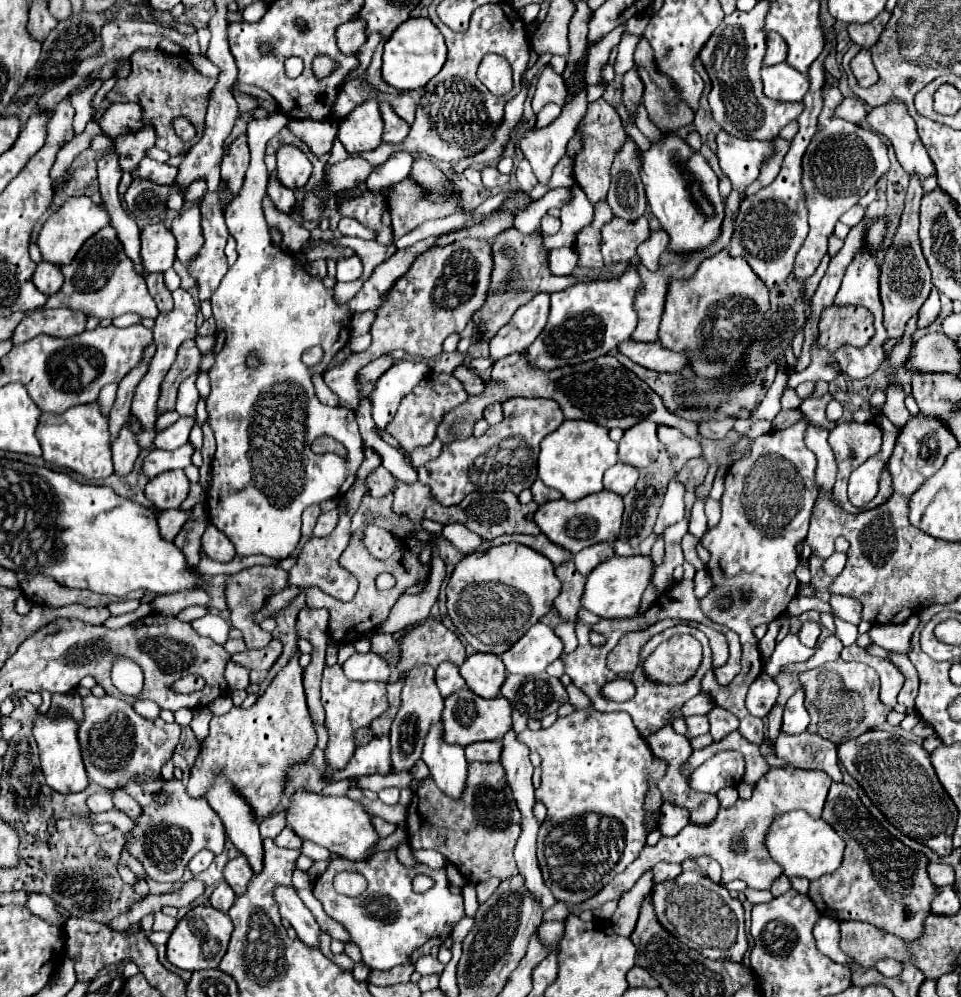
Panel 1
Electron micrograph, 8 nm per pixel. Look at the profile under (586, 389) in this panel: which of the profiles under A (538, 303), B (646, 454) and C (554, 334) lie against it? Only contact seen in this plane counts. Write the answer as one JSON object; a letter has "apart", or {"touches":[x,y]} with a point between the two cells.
{"A":{"touches":[509,354]},"B":{"touches":[641,420]},"C":{"touches":[560,367]}}

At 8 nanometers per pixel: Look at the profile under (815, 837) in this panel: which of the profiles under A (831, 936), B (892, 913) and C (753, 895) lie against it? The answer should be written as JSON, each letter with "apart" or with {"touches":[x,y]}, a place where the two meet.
{"A":"apart","B":{"touches":[843,852]},"C":"apart"}

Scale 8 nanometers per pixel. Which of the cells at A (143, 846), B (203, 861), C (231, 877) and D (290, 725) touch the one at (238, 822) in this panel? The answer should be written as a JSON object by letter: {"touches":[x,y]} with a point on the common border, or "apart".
{"A":{"touches":[216,814]},"B":"apart","C":{"touches":[248,862]},"D":{"touches":[237,791]}}

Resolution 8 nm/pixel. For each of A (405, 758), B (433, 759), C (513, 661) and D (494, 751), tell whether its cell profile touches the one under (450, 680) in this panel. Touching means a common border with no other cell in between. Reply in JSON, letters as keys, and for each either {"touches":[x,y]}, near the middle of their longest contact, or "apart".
{"A":{"touches":[436,684]},"B":"apart","C":"apart","D":"apart"}

